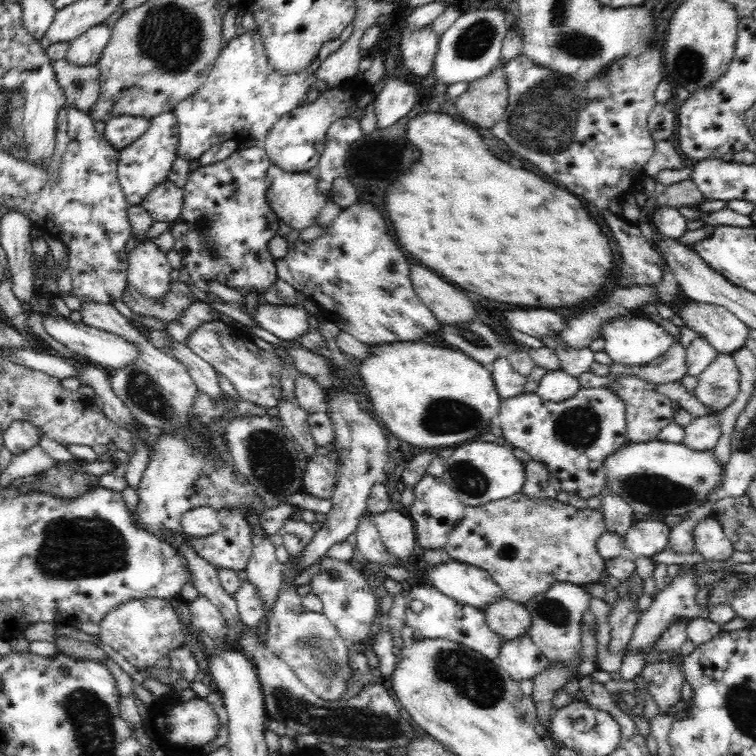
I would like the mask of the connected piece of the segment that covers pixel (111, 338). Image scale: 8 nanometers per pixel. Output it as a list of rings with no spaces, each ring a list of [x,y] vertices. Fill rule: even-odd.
[[[59,315],[59,317],[48,317],[43,321],[44,328],[54,340],[64,344],[68,350],[92,360],[94,364],[100,364],[104,368],[122,368],[136,357],[139,357],[138,347],[123,336],[106,332],[82,323],[74,323],[68,318]]]

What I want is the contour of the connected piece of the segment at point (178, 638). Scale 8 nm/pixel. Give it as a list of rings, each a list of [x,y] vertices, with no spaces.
[[[145,597],[122,602],[106,612],[106,616],[98,624],[99,640],[108,644],[120,656],[124,656],[138,670],[153,669],[162,656],[185,644],[182,622],[168,599]]]

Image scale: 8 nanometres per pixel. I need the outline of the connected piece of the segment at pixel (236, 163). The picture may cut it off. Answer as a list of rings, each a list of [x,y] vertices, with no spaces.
[[[261,144],[241,146],[224,160],[210,162],[190,170],[184,186],[184,200],[178,218],[169,229],[174,239],[174,250],[182,257],[182,280],[204,288],[208,282],[218,282],[228,288],[245,288],[248,293],[263,295],[278,280],[276,259],[268,252],[268,243],[278,234],[280,221],[266,202],[268,155]]]

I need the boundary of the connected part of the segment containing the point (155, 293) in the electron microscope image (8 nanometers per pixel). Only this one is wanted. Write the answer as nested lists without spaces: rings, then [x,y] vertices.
[[[146,238],[128,254],[127,280],[146,298],[160,302],[170,290],[173,268],[154,239]]]

